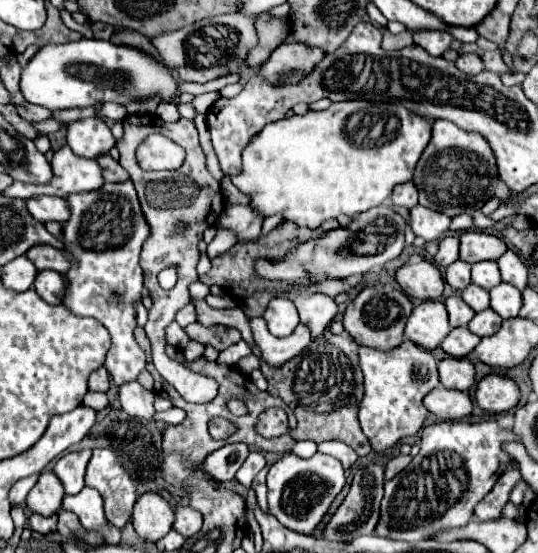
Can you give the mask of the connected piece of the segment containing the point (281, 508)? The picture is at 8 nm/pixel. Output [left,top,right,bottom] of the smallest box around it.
[268,452,344,534]

